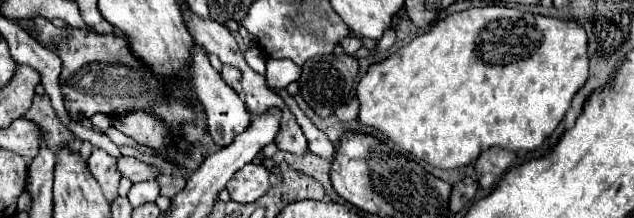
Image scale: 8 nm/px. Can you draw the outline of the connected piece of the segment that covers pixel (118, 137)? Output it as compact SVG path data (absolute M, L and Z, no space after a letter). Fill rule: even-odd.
M109 127L107 131L105 131L105 135L115 143L115 145L131 145L131 147L137 147L137 143L133 141L133 139L127 139L121 131L117 131L115 127Z

